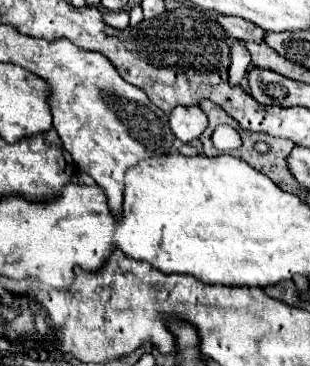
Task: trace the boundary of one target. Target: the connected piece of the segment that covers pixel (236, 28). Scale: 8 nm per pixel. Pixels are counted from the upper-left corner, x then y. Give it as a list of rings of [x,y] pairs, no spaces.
[[[218,16],[218,24],[228,32],[230,38],[244,40],[244,42],[262,42],[266,36],[266,30],[260,30],[252,22],[244,22],[244,18],[232,18],[232,16]]]

